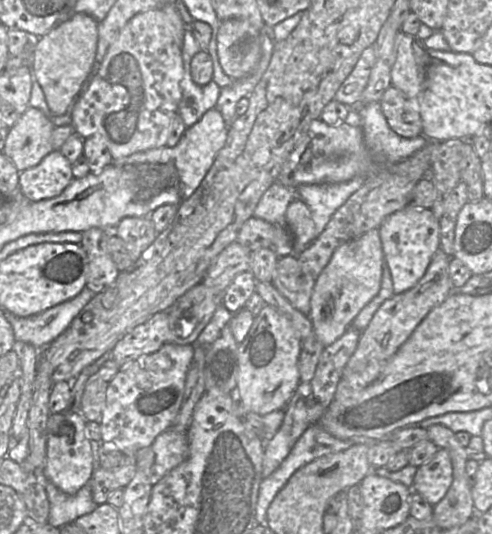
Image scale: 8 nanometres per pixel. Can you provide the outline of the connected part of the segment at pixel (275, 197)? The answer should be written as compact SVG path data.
M275 181L260 198L254 216L272 224L284 224L286 209L295 199L303 201L297 188Z

